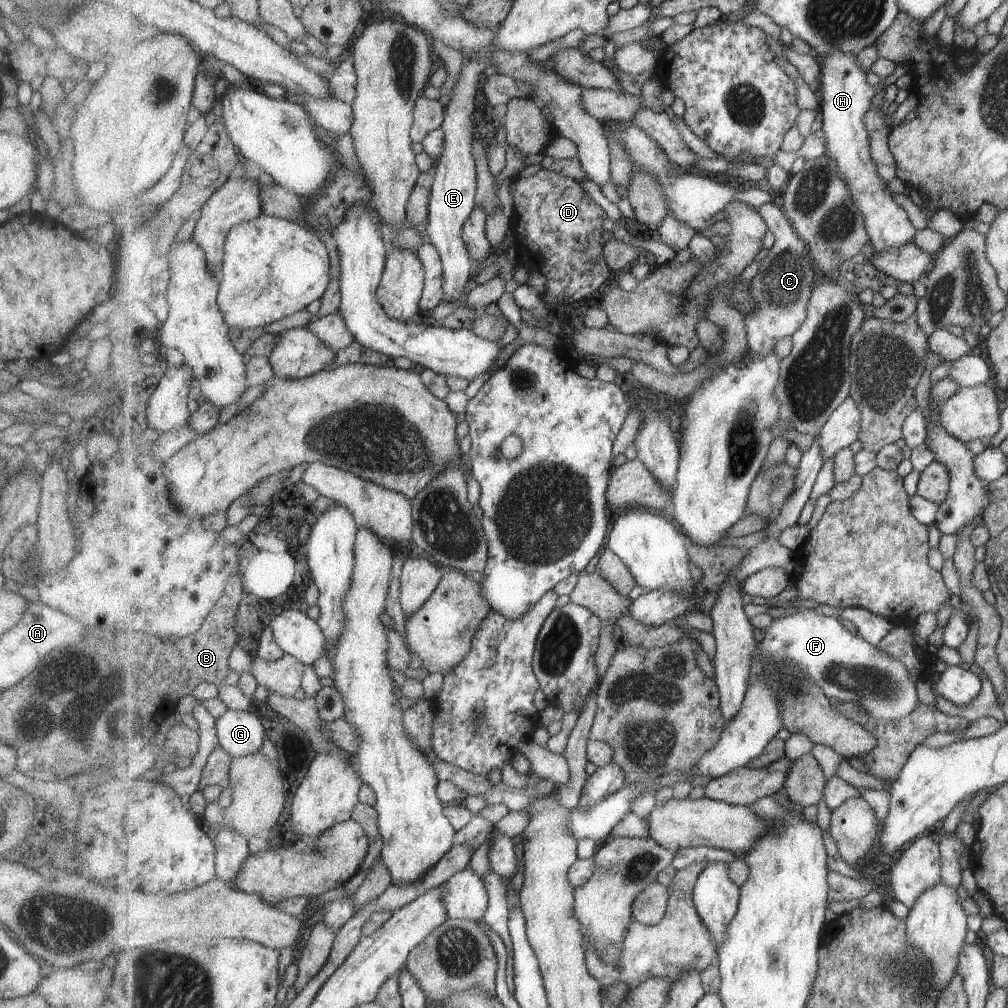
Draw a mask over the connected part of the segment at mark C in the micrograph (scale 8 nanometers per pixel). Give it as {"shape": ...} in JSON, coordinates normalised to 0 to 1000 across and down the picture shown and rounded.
{"shape":[[[765,199],[752,208],[761,219],[769,240],[762,254],[756,258],[755,268],[744,280],[750,310],[739,313],[739,320],[744,348],[753,354],[761,354],[767,350],[775,335],[789,332],[802,316],[802,305],[811,278],[808,270],[810,259],[802,241],[790,230],[774,201]]]}

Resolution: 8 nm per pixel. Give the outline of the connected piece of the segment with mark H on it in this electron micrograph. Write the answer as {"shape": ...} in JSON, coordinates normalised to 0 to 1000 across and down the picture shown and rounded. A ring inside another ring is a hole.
{"shape":[[[826,50],[822,56],[814,60],[816,71],[813,75],[813,94],[814,96],[815,128],[820,135],[820,155],[824,155],[832,163],[832,171],[840,181],[844,194],[852,208],[858,214],[858,222],[864,243],[862,250],[879,250],[884,246],[894,246],[906,241],[911,228],[904,222],[902,212],[896,204],[892,204],[886,196],[883,185],[872,175],[870,161],[864,151],[864,135],[858,125],[858,115],[866,106],[866,95],[878,89],[887,80],[882,76],[870,85],[862,83],[861,71],[852,63],[850,56],[838,54],[836,50]]]}

